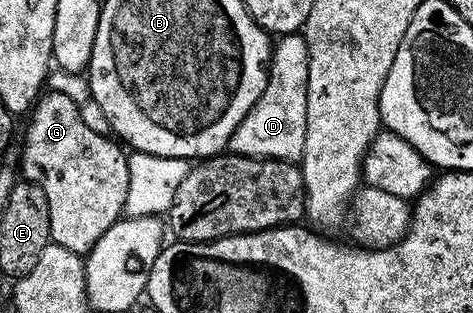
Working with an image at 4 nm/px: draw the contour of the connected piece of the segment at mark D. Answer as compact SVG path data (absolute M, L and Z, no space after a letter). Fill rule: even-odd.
M300 34L277 37L270 54L266 85L252 110L236 126L228 148L235 156L261 156L271 160L297 161L306 141L306 91L308 46Z

